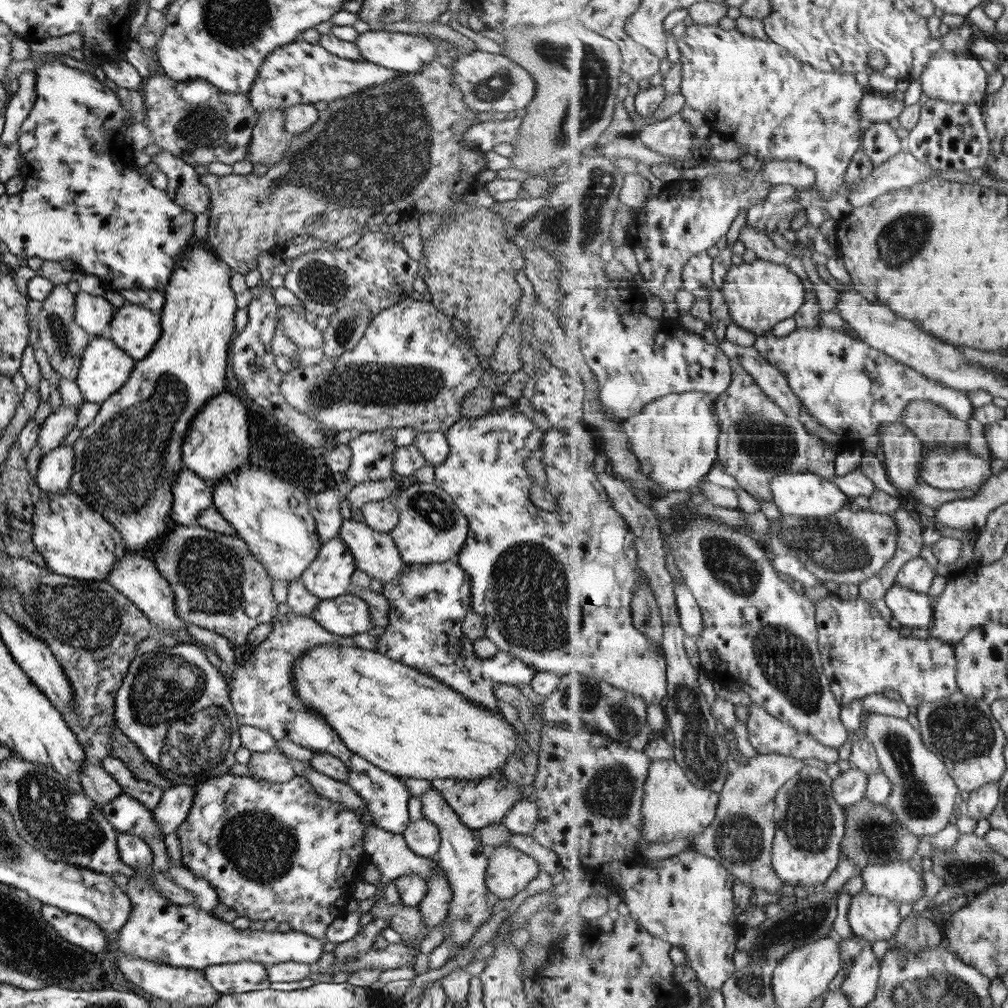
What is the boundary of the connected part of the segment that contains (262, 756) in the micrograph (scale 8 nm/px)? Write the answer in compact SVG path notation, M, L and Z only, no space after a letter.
M276 747L265 752L252 752L247 766L248 773L254 778L265 779L275 784L289 782L289 779L295 776L286 756Z

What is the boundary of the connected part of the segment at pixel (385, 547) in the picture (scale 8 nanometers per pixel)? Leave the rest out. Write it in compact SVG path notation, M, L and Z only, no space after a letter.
M342 519L337 537L348 546L356 568L369 578L377 578L381 584L398 579L404 563L388 533L377 532L364 522Z

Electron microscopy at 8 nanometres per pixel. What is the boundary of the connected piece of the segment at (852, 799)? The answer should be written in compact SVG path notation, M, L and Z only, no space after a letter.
M851 766L834 779L833 795L841 807L848 809L863 800L867 788L868 775L862 769Z

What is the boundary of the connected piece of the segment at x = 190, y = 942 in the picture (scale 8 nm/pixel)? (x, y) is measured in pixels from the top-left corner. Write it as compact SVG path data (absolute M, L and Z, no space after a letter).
M151 865L146 867L132 867L132 875L127 877L127 884L123 892L129 897L131 914L123 928L118 931L116 950L125 953L127 956L142 958L148 961L168 964L172 967L193 968L202 970L206 966L243 962L250 960L267 967L278 962L298 962L311 965L321 956L321 947L324 940L319 940L299 932L264 932L262 930L235 930L231 923L223 922L212 917L204 910L198 909L195 905L182 907L170 903L160 892L155 891L151 885L153 882L153 868Z

